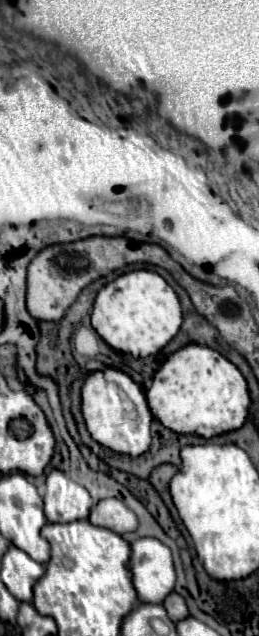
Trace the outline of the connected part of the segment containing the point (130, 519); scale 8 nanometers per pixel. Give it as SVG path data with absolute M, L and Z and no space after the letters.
M119 498L99 500L93 510L93 516L89 514L89 522L93 522L95 526L115 530L117 534L135 532L139 526L137 514Z

